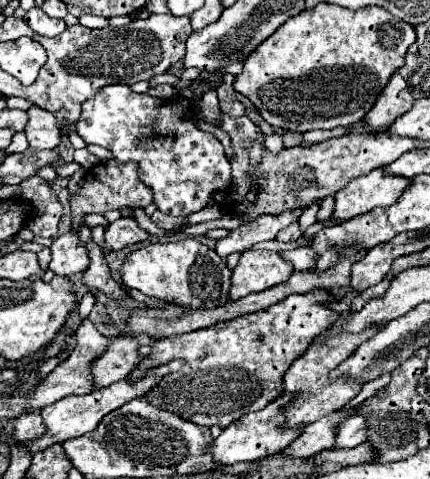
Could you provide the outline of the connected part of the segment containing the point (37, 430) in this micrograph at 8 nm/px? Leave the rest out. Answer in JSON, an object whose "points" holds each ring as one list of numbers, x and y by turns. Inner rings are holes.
{"points":[[39,412,19,416,17,420,13,420,13,426,11,426,13,440,33,440,41,436,43,432,45,432,45,426,43,426]]}

